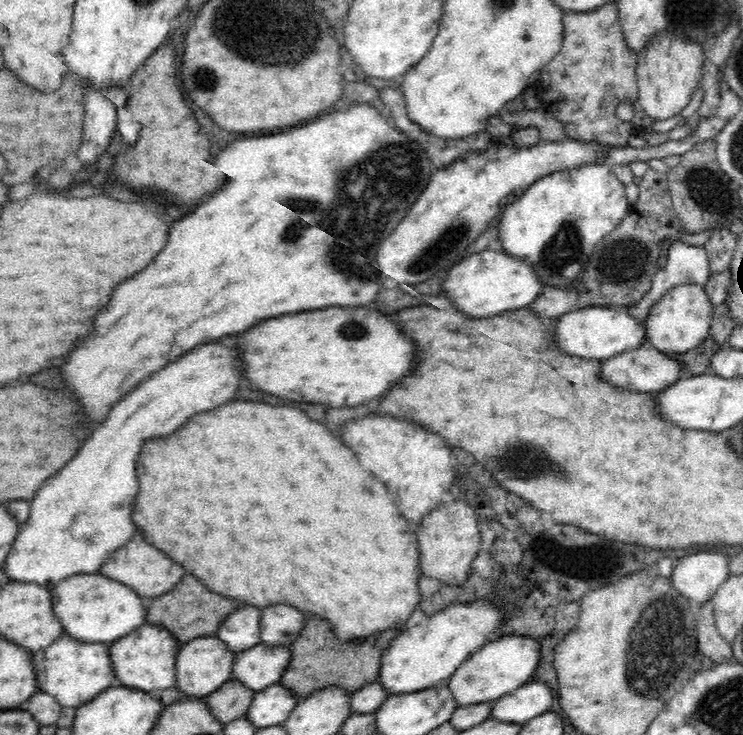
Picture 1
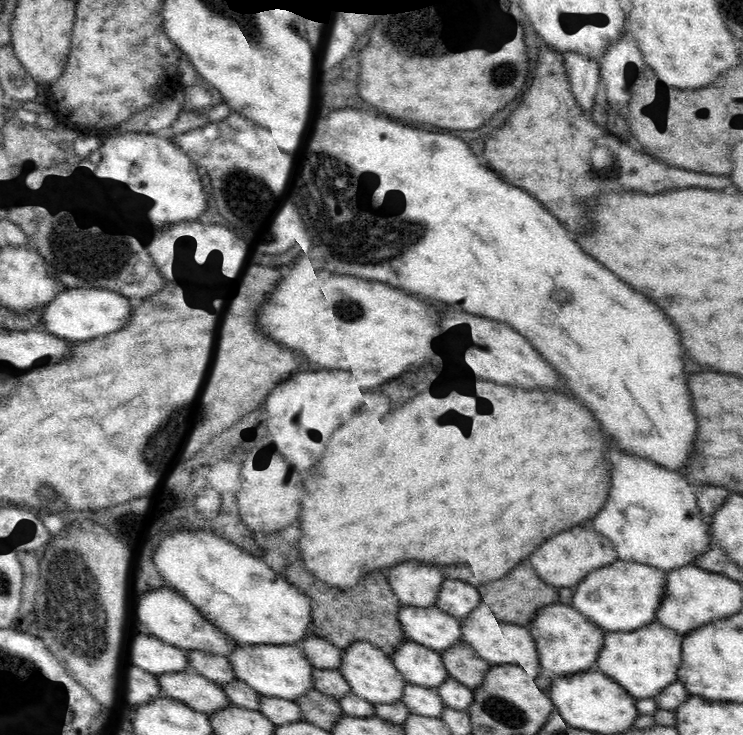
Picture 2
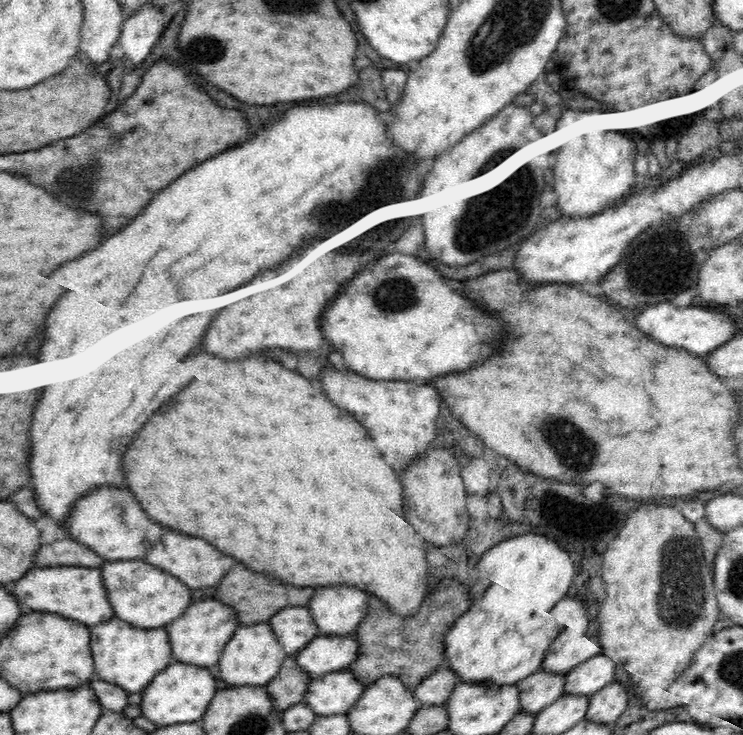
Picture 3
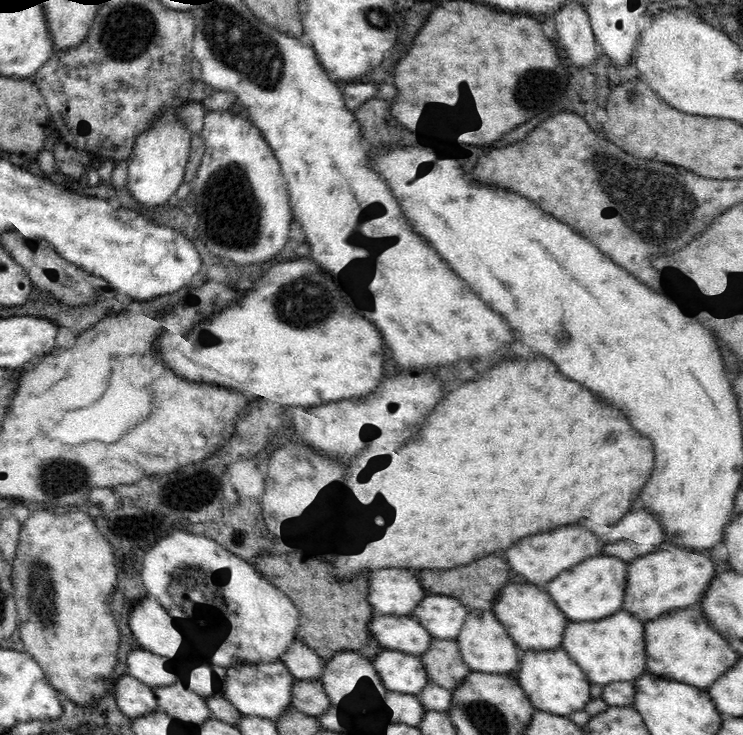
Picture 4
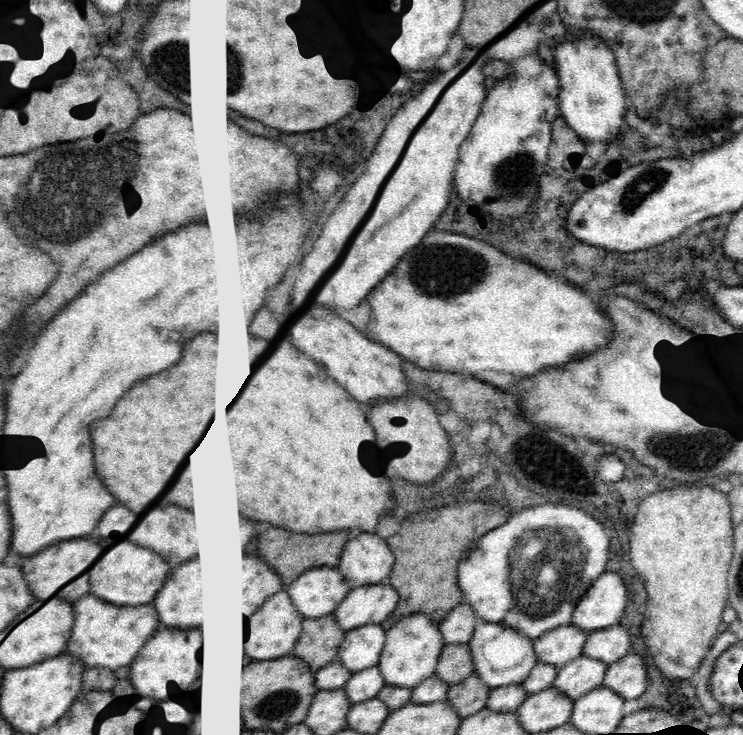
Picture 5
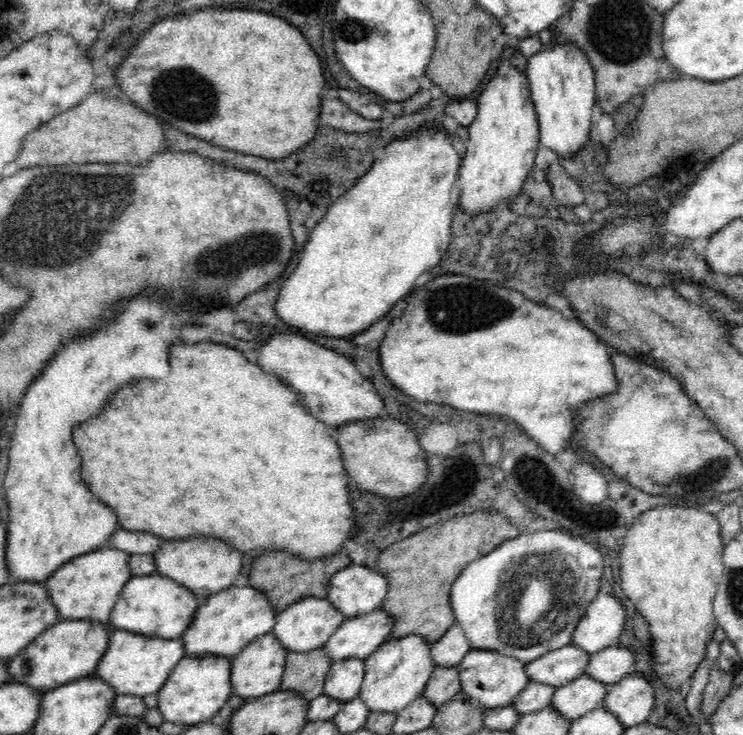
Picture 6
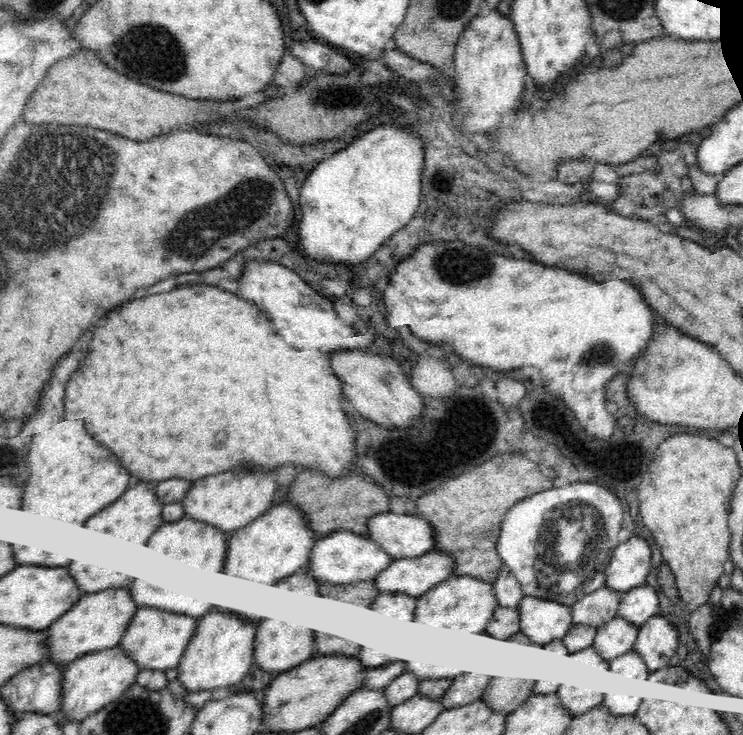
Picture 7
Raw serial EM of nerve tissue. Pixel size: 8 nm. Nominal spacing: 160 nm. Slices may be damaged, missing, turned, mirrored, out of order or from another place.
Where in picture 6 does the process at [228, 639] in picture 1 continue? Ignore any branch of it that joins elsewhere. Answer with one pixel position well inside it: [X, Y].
[308, 625]

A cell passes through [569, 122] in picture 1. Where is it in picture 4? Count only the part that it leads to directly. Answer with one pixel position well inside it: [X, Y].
[136, 63]

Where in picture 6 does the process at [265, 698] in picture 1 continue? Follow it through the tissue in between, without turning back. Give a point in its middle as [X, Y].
[344, 681]

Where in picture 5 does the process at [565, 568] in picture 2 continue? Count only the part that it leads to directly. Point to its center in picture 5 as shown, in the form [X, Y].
[176, 534]

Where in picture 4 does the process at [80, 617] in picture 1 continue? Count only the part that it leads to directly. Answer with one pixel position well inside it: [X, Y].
[592, 590]

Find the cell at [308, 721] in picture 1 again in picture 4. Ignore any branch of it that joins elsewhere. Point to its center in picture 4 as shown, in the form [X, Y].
[350, 681]

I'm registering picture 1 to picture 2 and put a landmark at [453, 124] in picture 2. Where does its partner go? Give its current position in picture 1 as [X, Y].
[244, 124]

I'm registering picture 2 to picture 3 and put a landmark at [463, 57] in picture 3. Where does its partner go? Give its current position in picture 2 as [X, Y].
[301, 72]

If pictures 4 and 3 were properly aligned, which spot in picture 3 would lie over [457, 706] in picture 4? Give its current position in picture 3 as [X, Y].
[289, 718]

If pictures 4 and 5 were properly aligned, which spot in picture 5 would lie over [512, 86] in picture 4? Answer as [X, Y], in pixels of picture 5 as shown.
[250, 68]

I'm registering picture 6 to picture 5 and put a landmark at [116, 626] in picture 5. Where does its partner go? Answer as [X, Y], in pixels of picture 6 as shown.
[133, 660]

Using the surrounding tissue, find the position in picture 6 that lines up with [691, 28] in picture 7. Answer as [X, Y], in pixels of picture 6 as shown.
[687, 66]

